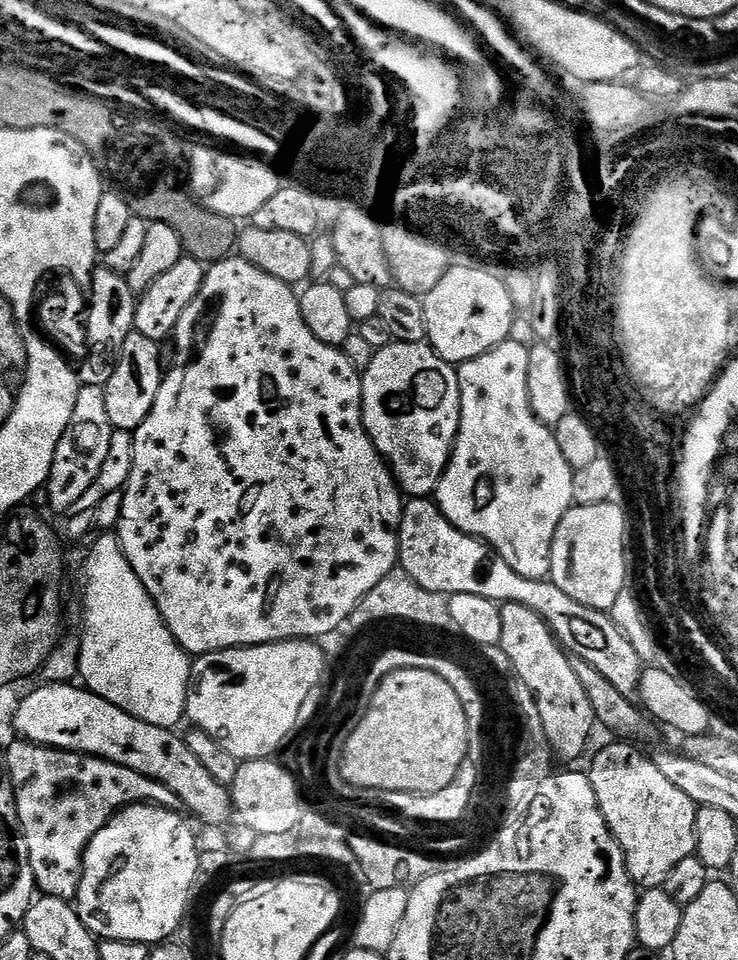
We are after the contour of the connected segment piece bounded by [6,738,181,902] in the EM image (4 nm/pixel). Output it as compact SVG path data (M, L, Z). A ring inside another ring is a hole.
M23 738L13 739L8 748L6 767L12 779L12 789L16 795L16 809L20 819L20 828L28 843L30 866L34 870L37 889L43 895L53 896L59 900L75 901L78 886L84 877L84 851L89 842L106 826L110 817L115 816L121 808L132 804L155 804L157 808L181 807L178 794L170 794L166 786L126 770L126 766L111 764L108 760L99 760L97 756L86 756L78 752L62 752L59 748L45 748L43 744L30 744Z

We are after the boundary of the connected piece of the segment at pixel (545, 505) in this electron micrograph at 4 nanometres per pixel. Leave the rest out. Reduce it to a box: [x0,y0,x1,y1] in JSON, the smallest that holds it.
[434,339,574,580]

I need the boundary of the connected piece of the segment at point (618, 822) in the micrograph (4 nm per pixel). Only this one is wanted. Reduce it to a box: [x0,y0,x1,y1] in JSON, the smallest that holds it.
[587,742,697,889]

